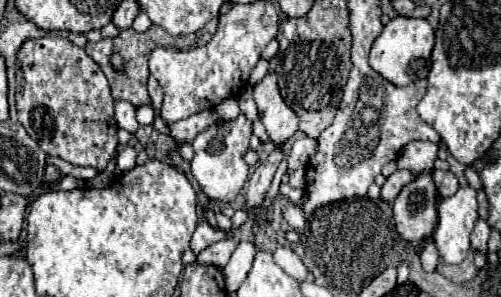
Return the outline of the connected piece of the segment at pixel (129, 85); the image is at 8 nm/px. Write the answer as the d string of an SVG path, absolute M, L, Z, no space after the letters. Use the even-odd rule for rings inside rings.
M213 17L213 19L211 19L203 29L199 29L197 33L193 33L193 35L181 35L181 37L169 35L169 33L167 33L165 29L161 29L159 25L151 25L145 33L139 33L139 31L135 31L135 29L129 27L129 29L125 29L125 31L121 31L119 37L115 37L115 39L103 39L103 41L99 41L99 43L87 43L85 51L89 53L89 57L93 57L93 59L101 65L103 73L107 75L109 85L111 85L111 91L113 91L113 99L123 99L123 101L129 101L129 103L133 103L135 107L139 107L139 105L151 103L149 93L147 93L147 77L149 77L149 69L147 69L147 63L145 63L147 57L149 57L149 53L151 53L155 47L189 49L189 47L205 45L205 43L211 41L213 33L217 31L217 25L219 25L219 17ZM113 51L119 53L119 55L125 59L125 75L113 73L113 69L111 69L111 65L109 65L109 57L111 57Z

